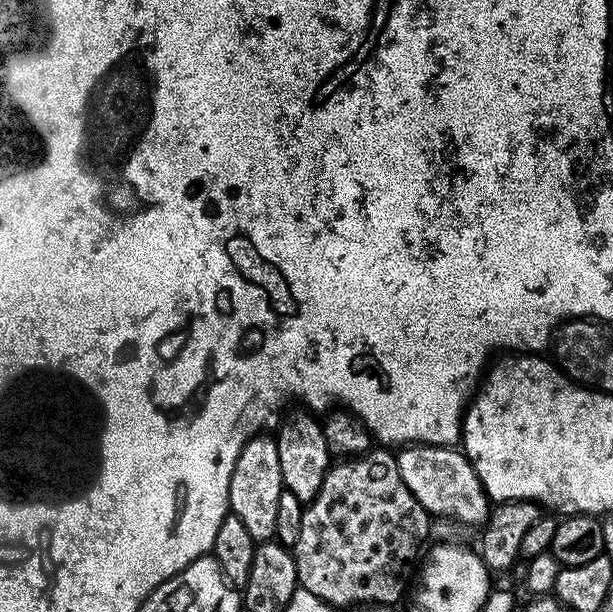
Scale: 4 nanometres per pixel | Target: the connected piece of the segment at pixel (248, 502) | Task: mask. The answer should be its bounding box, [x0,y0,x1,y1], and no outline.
[228,434,284,541]

